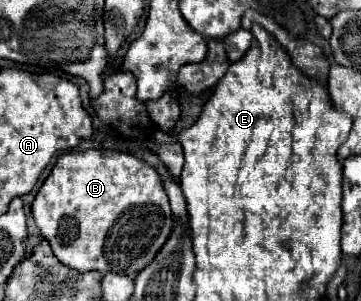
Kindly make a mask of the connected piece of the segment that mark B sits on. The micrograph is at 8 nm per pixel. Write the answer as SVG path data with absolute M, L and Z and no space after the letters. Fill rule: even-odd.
M110 151L64 153L42 183L32 215L54 255L76 271L138 275L168 241L174 217L160 175L146 161Z

